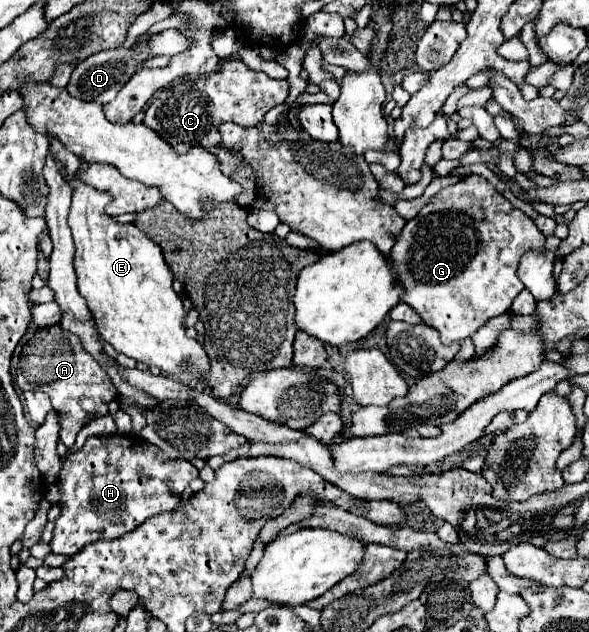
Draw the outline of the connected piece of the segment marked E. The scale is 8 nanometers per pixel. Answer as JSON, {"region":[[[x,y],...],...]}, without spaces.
{"region":[[[77,179],[71,183],[75,191],[69,227],[75,243],[77,289],[87,301],[97,331],[115,351],[135,361],[155,365],[169,375],[183,373],[189,385],[197,385],[211,369],[209,359],[203,345],[197,339],[189,339],[185,333],[185,305],[171,287],[173,275],[163,259],[161,247],[145,237],[133,223],[121,225],[103,213],[105,205],[111,201],[109,193]]]}

